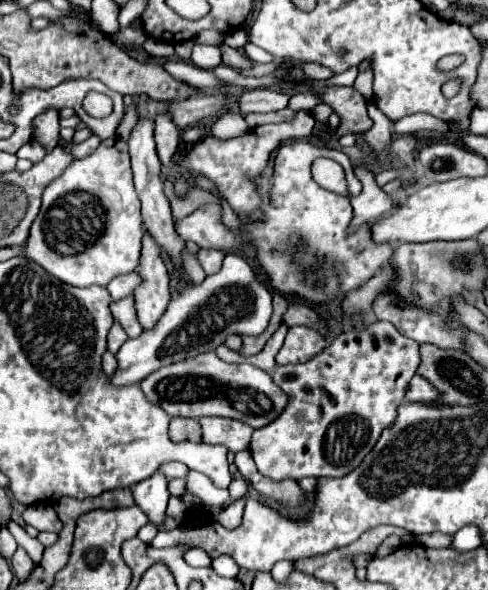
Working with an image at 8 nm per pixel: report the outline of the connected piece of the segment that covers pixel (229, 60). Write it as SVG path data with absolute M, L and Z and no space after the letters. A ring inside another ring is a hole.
M227 45L221 47L222 64L234 69L249 69L252 68L252 62L242 55L237 49L233 49Z

